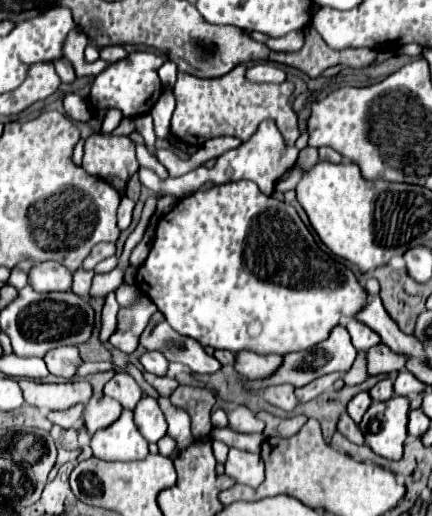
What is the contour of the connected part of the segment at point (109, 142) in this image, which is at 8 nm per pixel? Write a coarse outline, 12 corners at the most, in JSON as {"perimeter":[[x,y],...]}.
{"perimeter":[[94,132],[84,170],[128,180],[138,172],[128,136]]}

